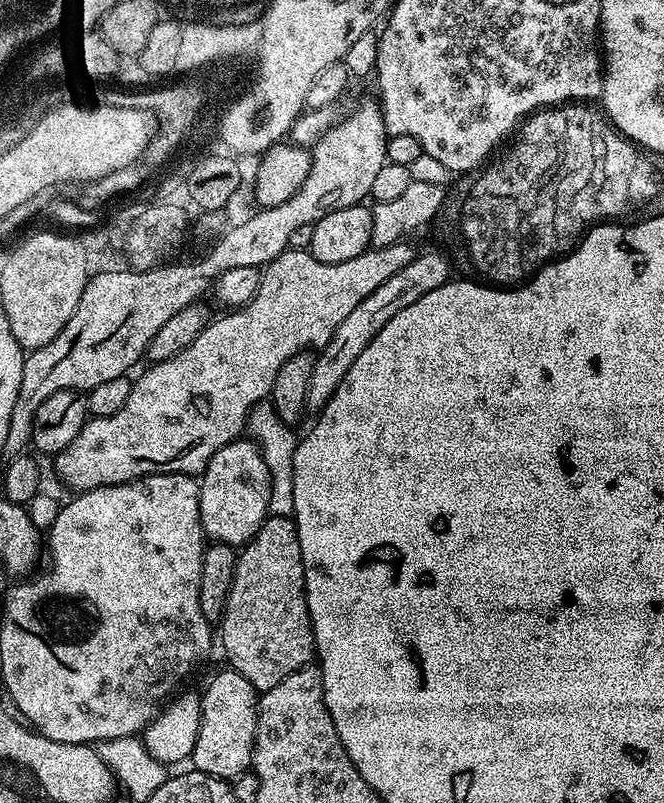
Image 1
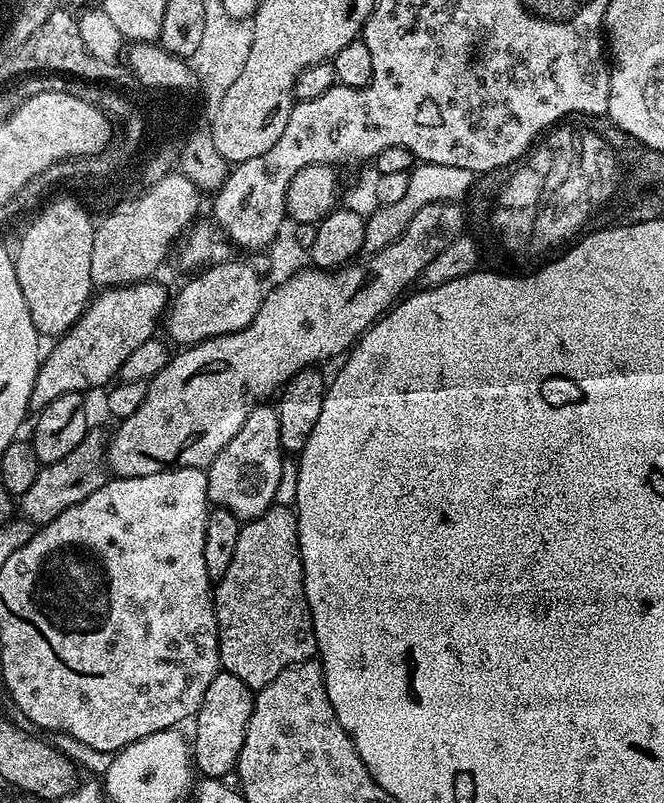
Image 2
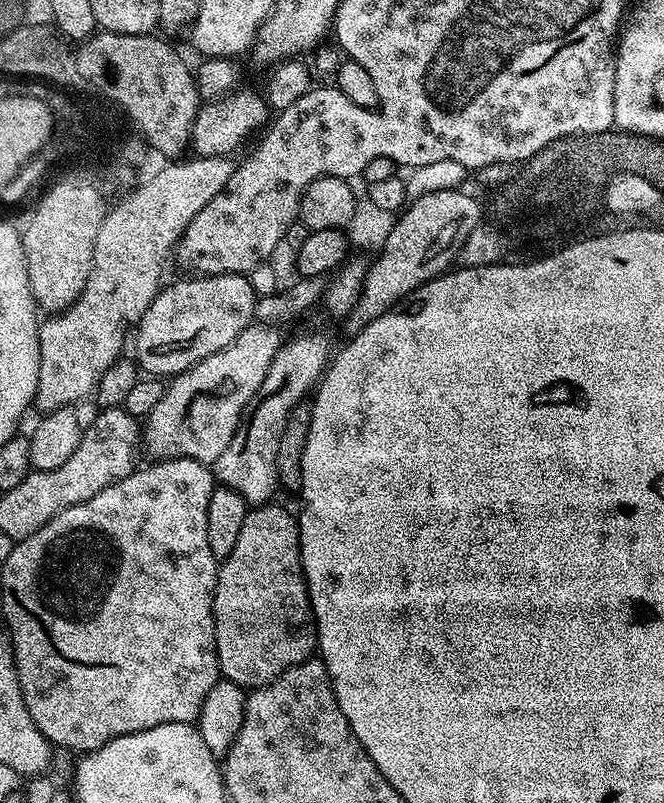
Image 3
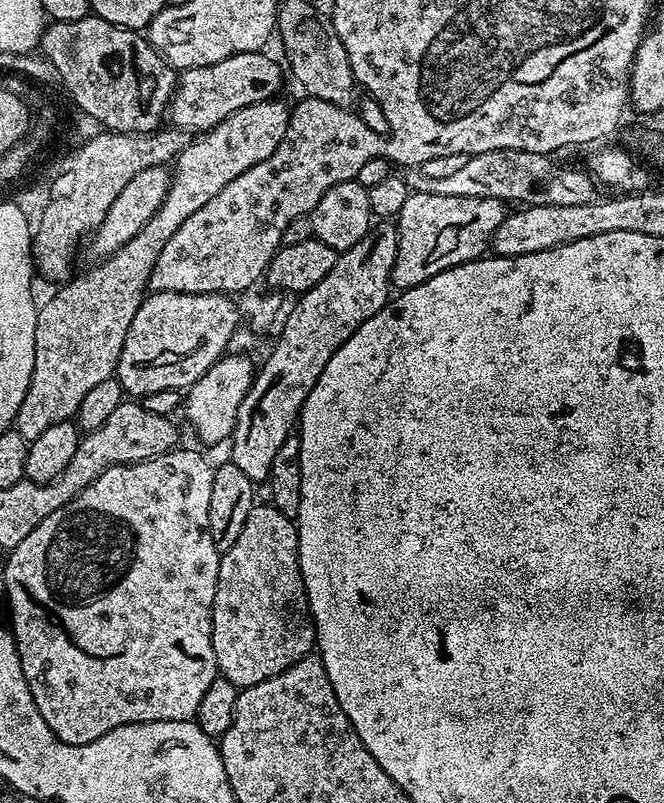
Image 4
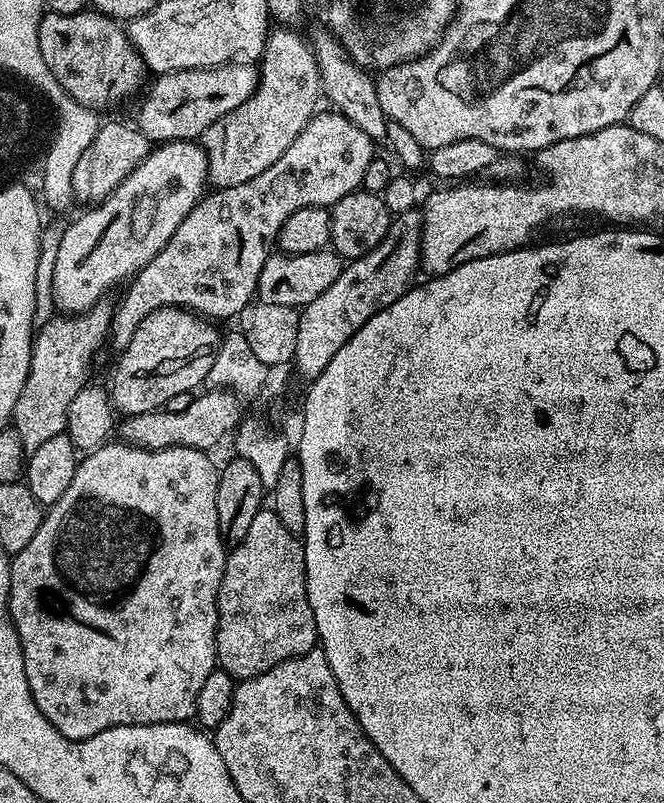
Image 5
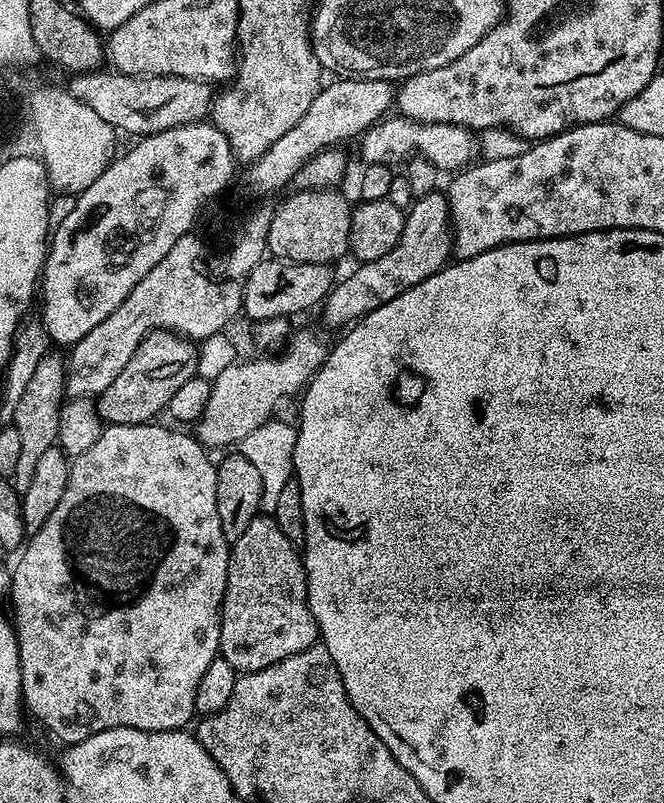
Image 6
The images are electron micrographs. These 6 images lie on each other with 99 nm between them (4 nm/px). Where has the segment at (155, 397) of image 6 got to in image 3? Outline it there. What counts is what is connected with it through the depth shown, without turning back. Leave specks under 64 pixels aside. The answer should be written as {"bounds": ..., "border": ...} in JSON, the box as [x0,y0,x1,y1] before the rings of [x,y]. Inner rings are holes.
{"bounds":[135,275,258,378],"border":[[[247,275],[197,276],[165,283],[135,325],[135,363],[149,377],[171,378],[190,370],[202,358],[230,346],[253,323],[258,295]]]}

